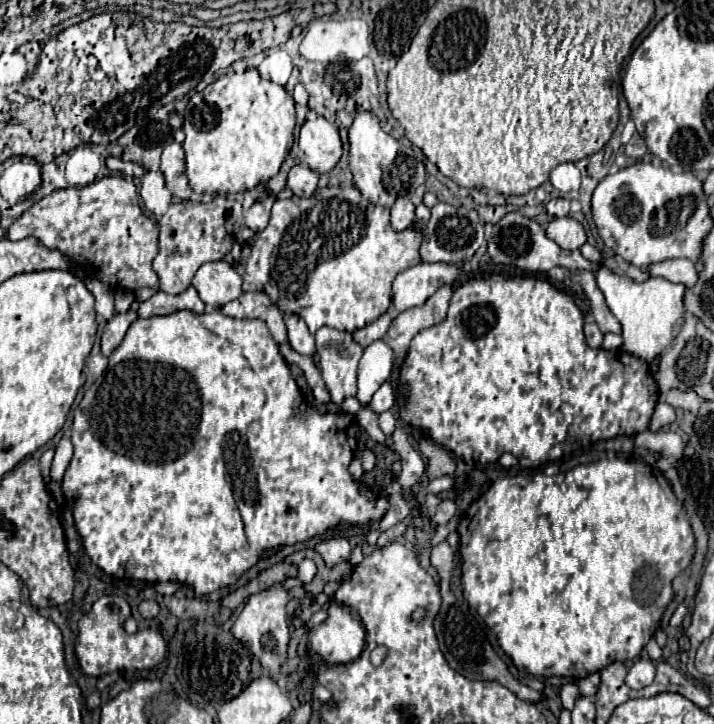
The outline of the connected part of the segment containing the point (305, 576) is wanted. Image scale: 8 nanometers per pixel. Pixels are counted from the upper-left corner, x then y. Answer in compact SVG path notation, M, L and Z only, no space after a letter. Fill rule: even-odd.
M304 558L304 560L300 562L300 566L298 566L298 580L306 584L306 582L310 582L314 576L316 576L316 564L314 564L312 560Z

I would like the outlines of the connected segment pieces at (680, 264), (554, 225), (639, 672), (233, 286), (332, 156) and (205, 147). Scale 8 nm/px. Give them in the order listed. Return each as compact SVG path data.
M680 258L680 260L664 260L664 262L658 262L652 266L650 274L654 276L664 276L666 280L672 280L674 284L684 284L686 288L688 286L694 286L696 282L696 268L690 260L686 258Z
M570 216L554 218L546 228L546 236L564 250L580 250L586 244L584 226Z
M640 658L640 660L636 660L636 662L632 664L632 668L628 670L626 684L628 684L630 688L640 690L640 688L652 684L654 676L656 676L656 666L654 666L654 662Z
M224 260L202 264L194 274L192 286L198 290L202 302L216 310L242 294L240 274Z
M322 116L306 120L300 130L298 148L300 160L306 162L314 172L330 172L342 156L342 142L336 124L328 122Z
M248 68L242 74L226 74L214 84L206 86L200 94L190 98L184 112L184 152L186 152L186 174L194 192L208 194L238 194L244 190L254 190L274 178L288 158L296 128L294 100L286 88L260 78L256 68Z

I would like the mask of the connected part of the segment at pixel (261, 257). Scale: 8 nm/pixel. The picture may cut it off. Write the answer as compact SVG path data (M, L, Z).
M320 188L314 196L304 198L304 206L296 196L274 202L270 224L254 234L250 255L244 264L238 265L238 271L244 278L244 292L264 292L282 314L298 314L312 334L322 326L356 332L388 310L394 276L420 262L420 238L420 232L412 228L394 232L390 226L390 210L364 200L356 188Z

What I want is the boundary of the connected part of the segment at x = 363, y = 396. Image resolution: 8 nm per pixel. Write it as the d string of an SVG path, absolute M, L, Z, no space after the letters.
M376 340L364 350L364 356L358 366L358 394L356 394L362 406L366 406L372 400L374 392L380 388L380 384L388 380L392 372L392 362L394 354L384 340Z

